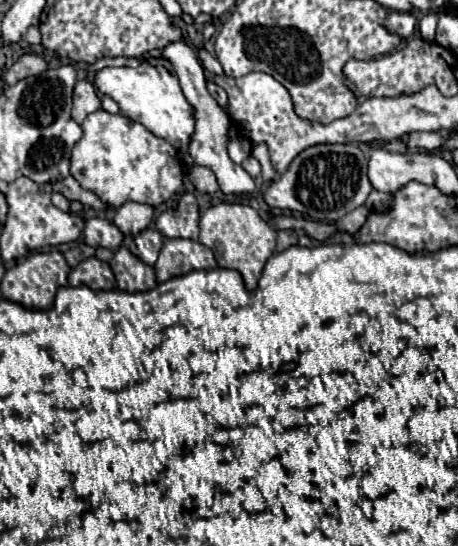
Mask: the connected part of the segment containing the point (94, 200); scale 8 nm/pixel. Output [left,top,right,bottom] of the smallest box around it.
[53,176,107,210]

